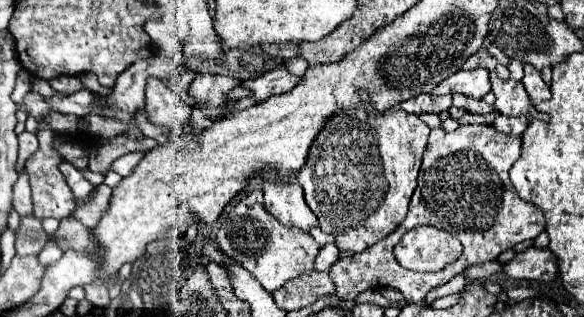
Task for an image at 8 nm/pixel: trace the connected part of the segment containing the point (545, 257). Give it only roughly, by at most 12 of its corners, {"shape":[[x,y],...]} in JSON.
{"shape":[[527,248],[503,266],[515,280],[553,280],[549,248]]}

